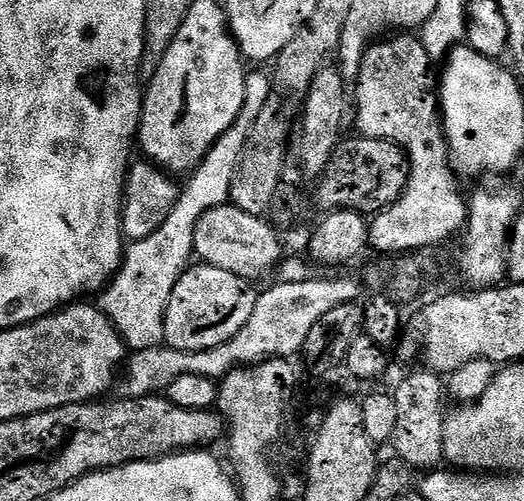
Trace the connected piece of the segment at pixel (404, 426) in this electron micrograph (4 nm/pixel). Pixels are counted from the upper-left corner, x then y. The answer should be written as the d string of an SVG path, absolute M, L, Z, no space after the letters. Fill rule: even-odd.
M415 367L408 377L399 381L399 386L393 389L397 403L397 425L389 442L390 448L395 448L394 456L403 461L412 471L434 471L444 464L445 451L445 419L447 413L443 409L445 398L445 381L426 367Z

